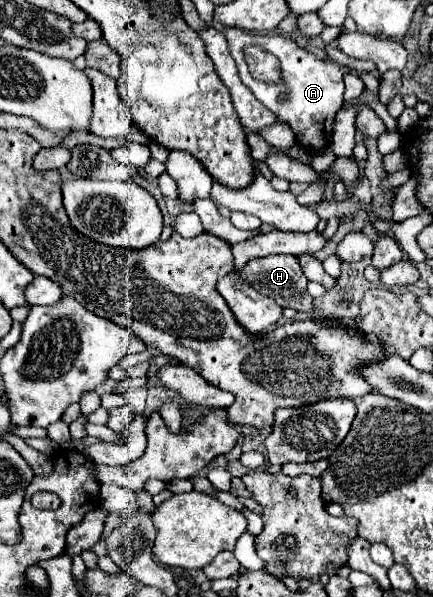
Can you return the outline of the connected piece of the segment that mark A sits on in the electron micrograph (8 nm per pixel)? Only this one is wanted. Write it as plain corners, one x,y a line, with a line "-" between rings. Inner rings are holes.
227,26
223,30
223,34
229,44
229,52
235,60
235,66
239,70
241,82
255,94
257,100
261,100
263,106
267,106
269,110
279,114
281,120
289,122
289,126
295,132
297,142
301,146
305,146
311,152
323,150
331,142
333,120
335,120
335,114
343,106
345,84
343,84
341,68
335,62
327,62
327,60
317,58
315,54
301,48
293,38
283,36
283,34
257,34
257,32
249,32
245,28
237,28
237,26
-
249,44
257,44
257,46
265,48
267,52
273,52
279,58
281,70
283,70
283,80
285,80
283,86
263,84
263,82
257,82
251,78
251,74
247,70
245,56
243,56
243,48
-
283,96
285,96
285,100
281,102

